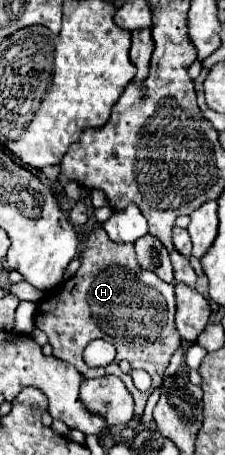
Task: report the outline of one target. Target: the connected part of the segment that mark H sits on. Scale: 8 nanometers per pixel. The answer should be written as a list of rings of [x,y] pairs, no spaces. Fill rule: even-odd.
[[[103,227],[89,233],[85,243],[85,261],[77,275],[59,287],[45,291],[45,297],[37,305],[35,327],[47,333],[53,347],[53,355],[77,367],[85,379],[117,375],[135,399],[135,415],[141,417],[145,403],[153,389],[161,383],[161,377],[181,345],[175,329],[175,291],[171,283],[165,283],[155,273],[143,269],[137,263],[133,243],[115,243],[107,237]],[[93,339],[105,339],[117,347],[117,357],[107,367],[91,369],[83,361],[83,349]],[[129,361],[133,369],[145,369],[153,385],[147,391],[135,389],[131,375],[123,373],[119,363]]]

